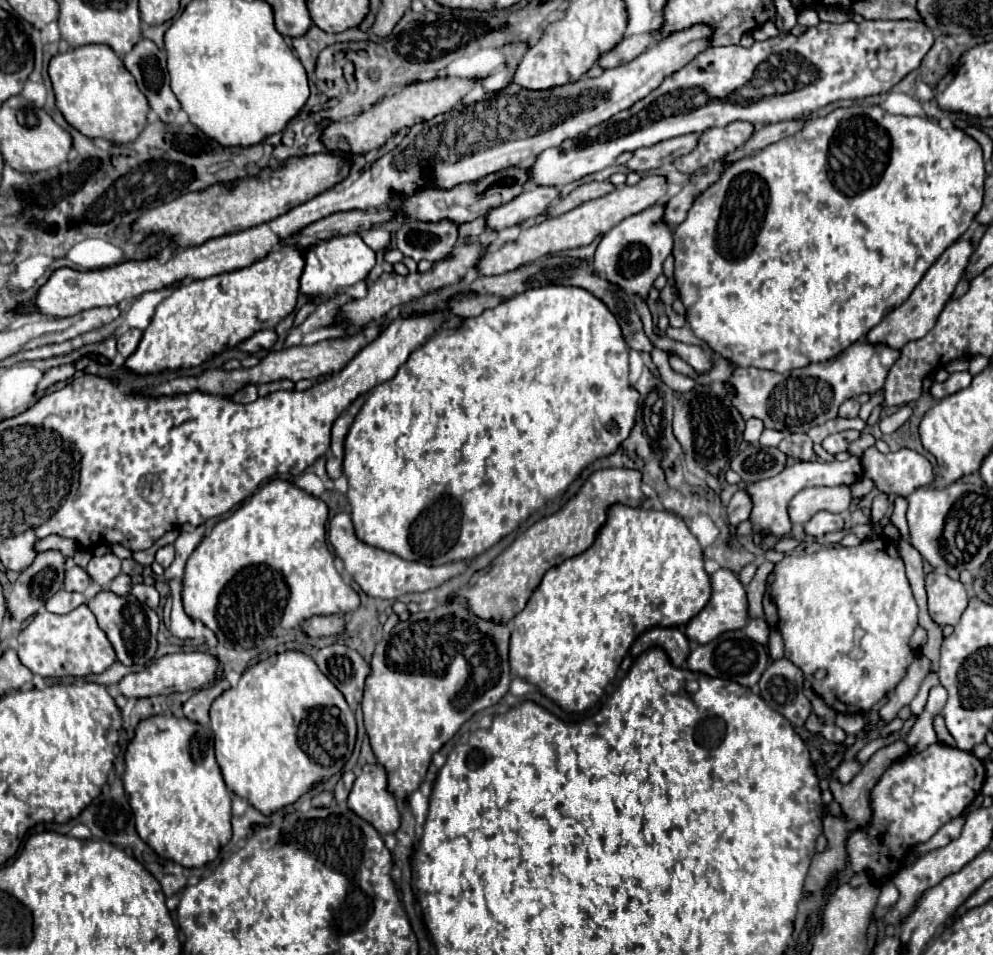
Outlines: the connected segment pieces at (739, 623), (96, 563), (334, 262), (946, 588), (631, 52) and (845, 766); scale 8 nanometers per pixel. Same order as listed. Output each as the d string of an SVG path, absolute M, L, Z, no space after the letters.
M717 569L711 575L711 585L713 585L713 595L711 595L709 603L703 607L703 611L699 611L685 625L687 639L697 641L697 643L709 643L715 637L719 637L721 633L733 631L733 629L741 629L747 623L747 597L745 597L745 587L737 579L737 575L733 571L729 571L729 569Z
M113 553L93 557L87 565L87 573L99 585L109 585L121 573L121 559Z
M359 233L337 235L327 241L319 241L307 251L307 265L301 277L301 293L309 297L333 295L339 287L351 287L363 281L375 265L375 251L361 239Z
M933 571L927 575L925 585L927 585L931 619L941 627L955 625L969 603L969 595L963 583L947 577L945 573Z
M643 33L643 35L631 35L631 37L623 37L623 41L619 41L619 45L615 45L615 49L603 53L603 57L599 57L597 65L603 69L613 69L619 67L627 61L633 61L639 53L645 51L647 45L651 45L655 39L651 33Z
M843 761L839 767L837 767L837 771L835 771L835 775L831 777L831 779L837 779L837 781L841 781L841 783L849 783L853 777L855 777L855 773L861 769L861 765L857 763L857 761Z

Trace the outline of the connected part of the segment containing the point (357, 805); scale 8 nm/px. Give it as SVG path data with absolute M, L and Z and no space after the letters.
M377 763L363 767L363 773L353 783L347 805L381 835L395 833L399 829L401 815L397 811L397 801L387 791L385 769Z

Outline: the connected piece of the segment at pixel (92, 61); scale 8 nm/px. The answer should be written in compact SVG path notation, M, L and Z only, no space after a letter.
M83 45L55 55L49 61L49 77L59 111L83 135L103 137L111 143L131 143L143 131L149 103L109 45Z

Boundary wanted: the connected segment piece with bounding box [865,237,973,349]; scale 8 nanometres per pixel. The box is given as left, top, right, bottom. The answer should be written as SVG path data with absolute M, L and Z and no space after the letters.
M961 237L953 245L949 245L945 249L945 253L923 275L923 279L919 281L919 285L913 289L911 297L901 307L893 309L877 327L873 327L867 333L865 339L871 341L871 343L885 343L885 345L889 345L893 349L901 349L905 343L909 343L913 339L919 339L919 337L925 337L931 331L931 327L935 325L935 321L937 321L939 313L943 311L945 303L953 297L955 285L963 277L965 267L969 263L971 255L973 255L973 243L969 239Z

